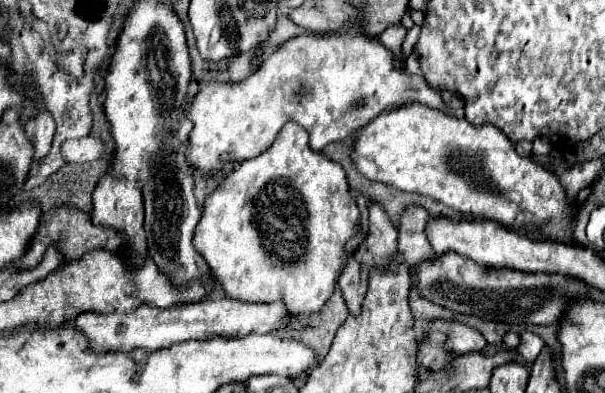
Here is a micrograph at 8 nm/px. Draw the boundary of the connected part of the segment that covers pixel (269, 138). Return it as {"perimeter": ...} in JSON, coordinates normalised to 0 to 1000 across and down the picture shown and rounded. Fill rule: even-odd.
{"perimeter":[[[572,79],[549,89],[512,89],[512,84],[493,89],[486,99],[476,99],[469,115],[463,115],[460,130],[450,135],[443,150],[436,150],[413,196],[393,211],[347,206],[331,221],[327,247],[311,272],[311,298],[321,313],[321,328],[314,338],[311,410],[324,435],[331,435],[334,450],[344,450],[364,425],[364,394],[374,384],[383,389],[390,410],[430,394],[456,359],[463,328],[476,308],[499,318],[512,338],[512,369],[532,384],[542,364],[572,354],[579,338],[602,323],[615,298],[621,298],[635,277],[655,262],[668,267],[678,257],[694,257],[701,267],[711,267],[714,277],[747,288],[760,303],[767,298],[767,277],[740,277],[731,262],[727,237],[717,232],[701,206],[701,196],[658,181],[651,170],[651,135],[638,125],[625,99],[608,99],[595,79]],[[588,257],[602,257],[602,272],[582,272]]]}

